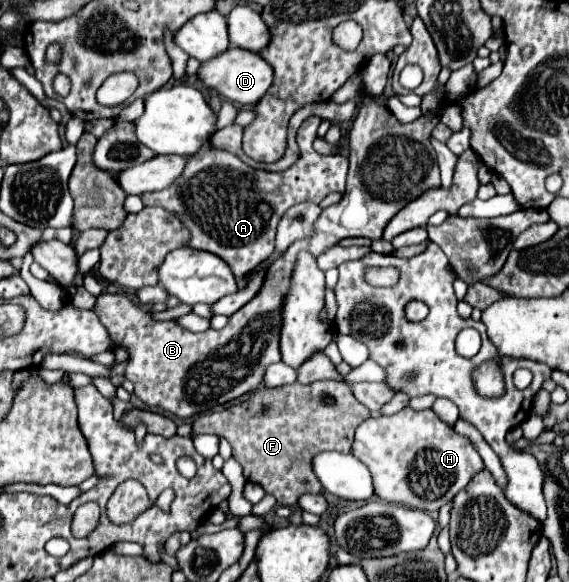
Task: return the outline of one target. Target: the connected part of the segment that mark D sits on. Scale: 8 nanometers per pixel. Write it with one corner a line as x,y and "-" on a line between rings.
230,47
226,53
220,53
212,61
202,63
202,67
198,69
198,77
206,87
214,87
220,97
230,99
232,103
256,105
256,101
260,101
264,97
264,93
270,89
272,79
274,79
274,71
260,57
260,53
240,49
240,47

